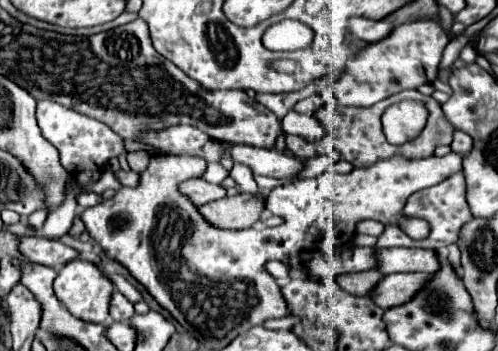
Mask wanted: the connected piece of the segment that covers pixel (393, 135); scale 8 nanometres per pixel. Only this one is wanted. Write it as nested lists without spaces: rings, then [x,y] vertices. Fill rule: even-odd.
[[[406,101],[396,103],[382,115],[384,133],[390,143],[401,145],[420,133],[426,125],[428,110],[424,103]]]

